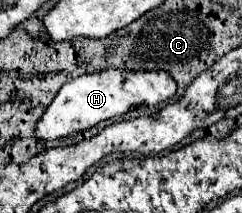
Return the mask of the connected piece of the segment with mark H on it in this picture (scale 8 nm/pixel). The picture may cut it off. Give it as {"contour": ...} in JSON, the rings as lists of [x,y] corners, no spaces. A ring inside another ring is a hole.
{"contour":[[[103,70],[99,74],[85,74],[67,82],[57,98],[47,106],[35,128],[37,140],[65,138],[73,132],[87,130],[101,120],[121,116],[131,108],[155,106],[169,100],[175,94],[175,80],[167,72],[127,72],[127,70]]]}

